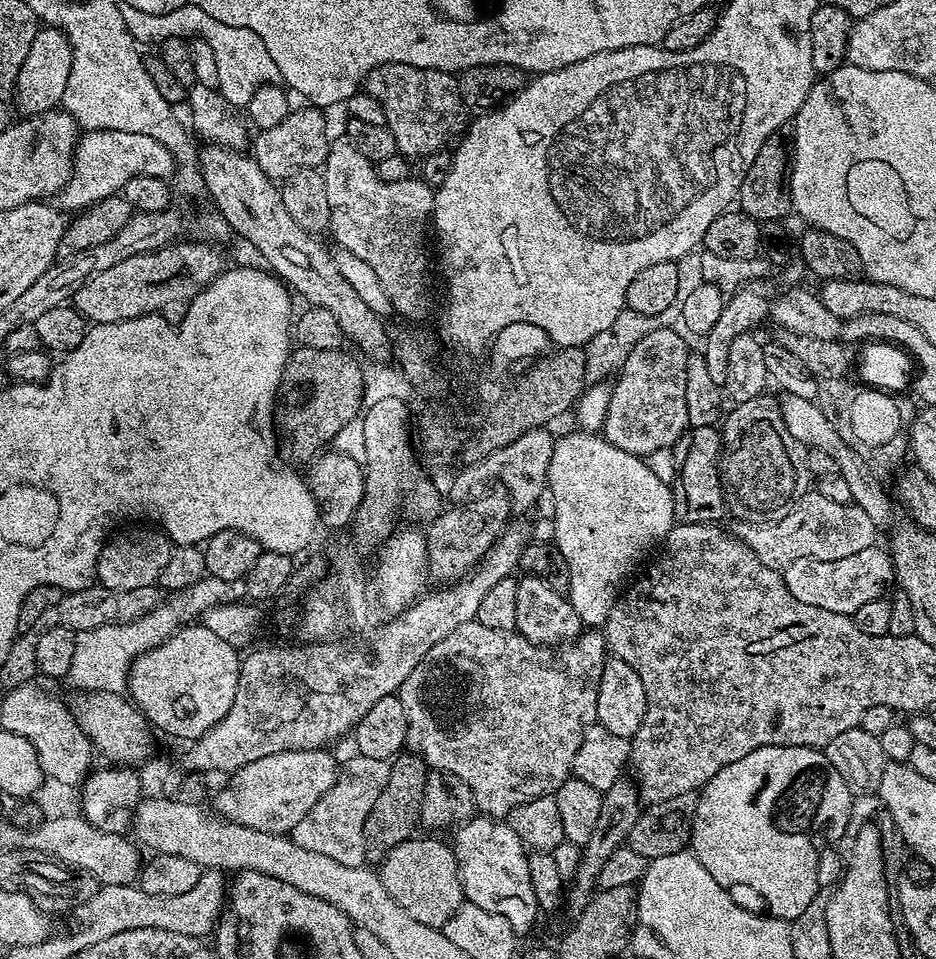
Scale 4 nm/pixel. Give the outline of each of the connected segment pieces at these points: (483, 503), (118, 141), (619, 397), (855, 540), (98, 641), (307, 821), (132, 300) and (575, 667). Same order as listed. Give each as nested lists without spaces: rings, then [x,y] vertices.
[[[495,490],[473,495],[471,498],[453,503],[444,513],[431,517],[432,525],[426,528],[428,542],[428,574],[433,581],[451,582],[467,576],[479,564],[486,550],[494,546],[505,528],[509,527],[510,501],[507,492]]]
[[[126,130],[85,131],[76,144],[72,176],[58,194],[58,204],[65,213],[76,214],[100,200],[123,193],[130,178],[153,176],[159,180],[168,180],[175,177],[177,172],[174,154],[162,146],[158,138],[150,138],[150,134],[134,134]]]
[[[676,328],[650,330],[626,358],[623,368],[611,385],[610,410],[602,429],[604,439],[634,454],[646,458],[650,454],[672,448],[690,425],[686,414],[686,366],[690,349]]]
[[[809,490],[777,520],[764,523],[740,522],[735,525],[735,535],[766,566],[783,570],[790,562],[798,562],[798,558],[814,558],[815,560],[837,560],[850,558],[850,554],[858,554],[858,550],[866,550],[877,543],[878,530],[874,522],[870,522],[866,510],[857,504],[843,504],[826,498],[818,490]]]
[[[206,575],[202,582],[194,582],[194,586],[186,586],[186,590],[171,593],[163,602],[152,612],[138,618],[136,621],[126,622],[125,624],[112,624],[98,626],[97,629],[77,632],[74,642],[74,659],[70,662],[70,670],[66,677],[67,683],[70,682],[81,693],[92,692],[115,692],[123,693],[128,686],[128,672],[132,669],[132,663],[146,650],[150,650],[155,644],[161,644],[166,638],[170,638],[177,630],[185,624],[195,624],[207,614],[214,606],[222,604],[239,604],[247,597],[246,582],[244,579],[234,582],[222,582],[222,578],[214,578]]]
[[[352,754],[348,761],[343,761],[334,786],[326,790],[318,804],[298,826],[294,826],[290,838],[298,846],[306,850],[314,850],[314,854],[326,854],[326,858],[334,858],[334,862],[342,862],[342,866],[361,866],[365,863],[364,827],[366,818],[370,818],[370,810],[374,810],[374,801],[382,794],[382,786],[386,786],[386,778],[390,778],[391,763],[378,758],[366,758]]]
[[[173,242],[155,252],[138,254],[91,276],[72,295],[71,307],[84,315],[89,325],[126,322],[139,316],[163,313],[171,304],[183,305],[193,300],[206,286],[210,286],[225,271],[226,256],[212,242],[180,244]]]
[[[478,623],[463,624],[458,630],[446,634],[438,646],[430,646],[430,654],[414,666],[410,678],[402,682],[398,693],[402,706],[406,709],[406,722],[408,723],[407,747],[422,756],[429,769],[449,772],[458,778],[462,778],[472,791],[472,803],[485,816],[493,818],[506,818],[514,806],[522,806],[522,802],[530,802],[534,798],[551,796],[556,793],[572,776],[572,763],[574,754],[578,754],[578,746],[582,742],[582,734],[585,727],[596,718],[596,703],[598,702],[598,686],[602,682],[602,670],[606,659],[606,645],[603,631],[584,630],[575,640],[563,645],[559,650],[543,644],[535,644],[521,636],[519,632],[503,632],[502,630],[490,630],[490,626],[482,626]]]

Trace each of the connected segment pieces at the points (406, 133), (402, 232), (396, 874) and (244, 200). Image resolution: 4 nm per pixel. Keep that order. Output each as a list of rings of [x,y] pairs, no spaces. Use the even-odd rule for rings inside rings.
[[[380,64],[368,72],[362,88],[374,98],[378,98],[386,114],[386,124],[394,134],[397,152],[409,158],[432,156],[435,152],[442,151],[448,143],[451,145],[453,141],[463,136],[470,123],[470,109],[460,97],[457,77],[450,72],[409,64]]]
[[[347,138],[331,141],[322,171],[326,184],[326,202],[330,206],[330,236],[340,243],[339,247],[343,251],[358,254],[358,258],[362,258],[366,266],[378,274],[378,280],[390,298],[395,315],[405,316],[408,320],[426,319],[432,308],[432,292],[428,289],[428,248],[424,245],[424,231],[429,231],[432,219],[436,198],[433,185],[419,178],[386,182],[376,171],[371,158]]]
[[[413,838],[402,842],[379,861],[378,871],[390,898],[394,898],[410,918],[422,922],[422,926],[443,929],[444,923],[465,903],[456,855],[445,841],[443,844],[440,840]]]
[[[205,143],[203,147],[198,152],[200,175],[204,177],[207,195],[212,195],[216,203],[215,211],[223,217],[229,229],[233,233],[236,231],[237,237],[254,242],[266,258],[272,275],[280,277],[297,297],[300,295],[308,300],[304,302],[313,308],[330,310],[330,314],[338,318],[338,326],[342,326],[345,337],[350,338],[351,343],[353,340],[372,358],[384,358],[390,352],[385,321],[374,310],[370,310],[370,306],[358,298],[350,282],[342,278],[335,255],[331,251],[328,253],[316,241],[319,239],[313,233],[302,230],[302,226],[290,218],[277,181],[265,174],[251,154],[210,143]]]

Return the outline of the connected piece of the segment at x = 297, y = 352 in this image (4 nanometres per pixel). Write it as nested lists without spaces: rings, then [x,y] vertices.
[[[293,347],[280,383],[279,403],[288,417],[284,428],[292,448],[312,458],[317,455],[352,419],[361,415],[364,402],[364,368],[348,350],[310,350]]]

